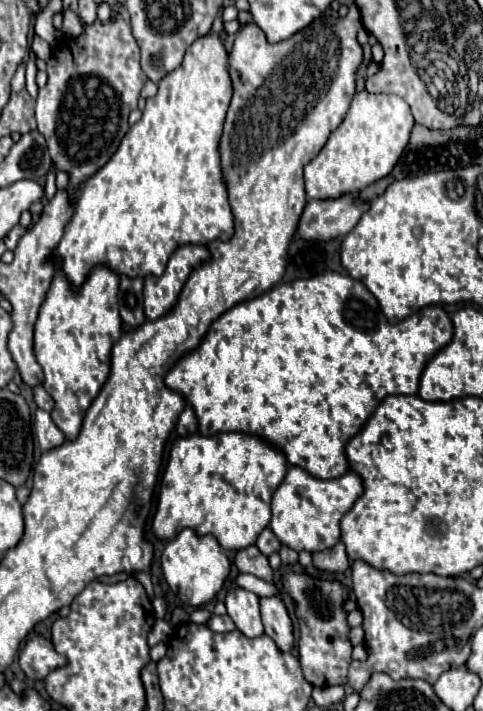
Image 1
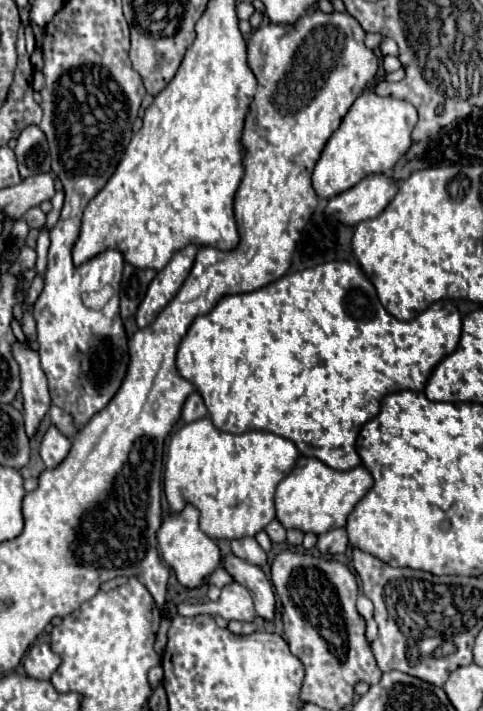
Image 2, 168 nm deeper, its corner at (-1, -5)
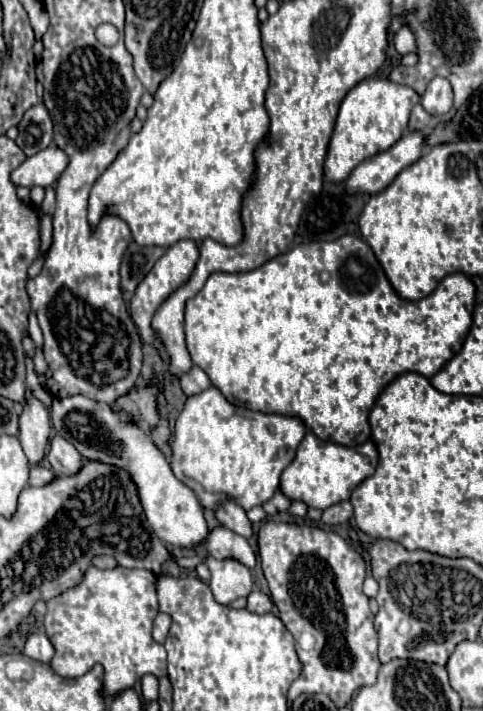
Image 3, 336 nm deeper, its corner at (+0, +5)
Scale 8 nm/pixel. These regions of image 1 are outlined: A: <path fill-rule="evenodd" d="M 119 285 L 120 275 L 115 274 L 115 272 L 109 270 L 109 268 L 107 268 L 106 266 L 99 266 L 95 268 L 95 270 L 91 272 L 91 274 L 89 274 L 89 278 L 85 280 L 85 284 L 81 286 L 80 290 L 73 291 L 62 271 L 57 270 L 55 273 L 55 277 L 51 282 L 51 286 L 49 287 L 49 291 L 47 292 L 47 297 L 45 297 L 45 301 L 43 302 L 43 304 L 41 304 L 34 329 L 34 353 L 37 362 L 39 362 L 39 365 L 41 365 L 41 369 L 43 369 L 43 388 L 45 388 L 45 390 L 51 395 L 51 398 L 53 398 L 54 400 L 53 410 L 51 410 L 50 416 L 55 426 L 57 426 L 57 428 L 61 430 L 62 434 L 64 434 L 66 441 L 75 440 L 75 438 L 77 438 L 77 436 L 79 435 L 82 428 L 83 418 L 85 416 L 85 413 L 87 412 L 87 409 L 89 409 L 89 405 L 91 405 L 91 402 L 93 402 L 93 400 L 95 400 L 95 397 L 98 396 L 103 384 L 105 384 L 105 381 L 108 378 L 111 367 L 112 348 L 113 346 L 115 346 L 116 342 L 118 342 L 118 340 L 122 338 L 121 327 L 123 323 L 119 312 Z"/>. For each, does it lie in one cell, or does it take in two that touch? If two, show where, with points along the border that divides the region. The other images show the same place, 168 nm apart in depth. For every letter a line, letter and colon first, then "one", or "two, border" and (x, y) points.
A: one

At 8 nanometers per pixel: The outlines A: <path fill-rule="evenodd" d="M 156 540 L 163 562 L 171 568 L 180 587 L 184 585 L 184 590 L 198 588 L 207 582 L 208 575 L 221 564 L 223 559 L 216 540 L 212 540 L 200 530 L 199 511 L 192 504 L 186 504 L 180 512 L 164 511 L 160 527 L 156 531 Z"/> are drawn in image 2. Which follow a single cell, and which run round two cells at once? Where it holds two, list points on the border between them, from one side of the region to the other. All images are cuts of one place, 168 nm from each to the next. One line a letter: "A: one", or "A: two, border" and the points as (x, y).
A: one

